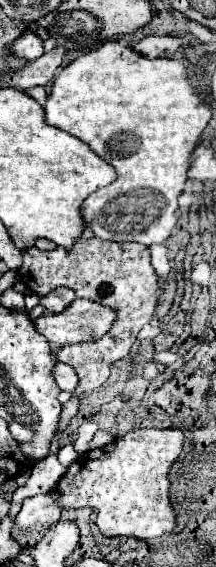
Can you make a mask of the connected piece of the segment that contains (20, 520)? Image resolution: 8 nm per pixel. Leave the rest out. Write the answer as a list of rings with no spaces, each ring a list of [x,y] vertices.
[[[53,493],[47,495],[35,495],[23,501],[23,507],[17,515],[17,525],[21,529],[43,529],[49,523],[55,523],[63,513],[63,507],[59,507],[57,497]]]

